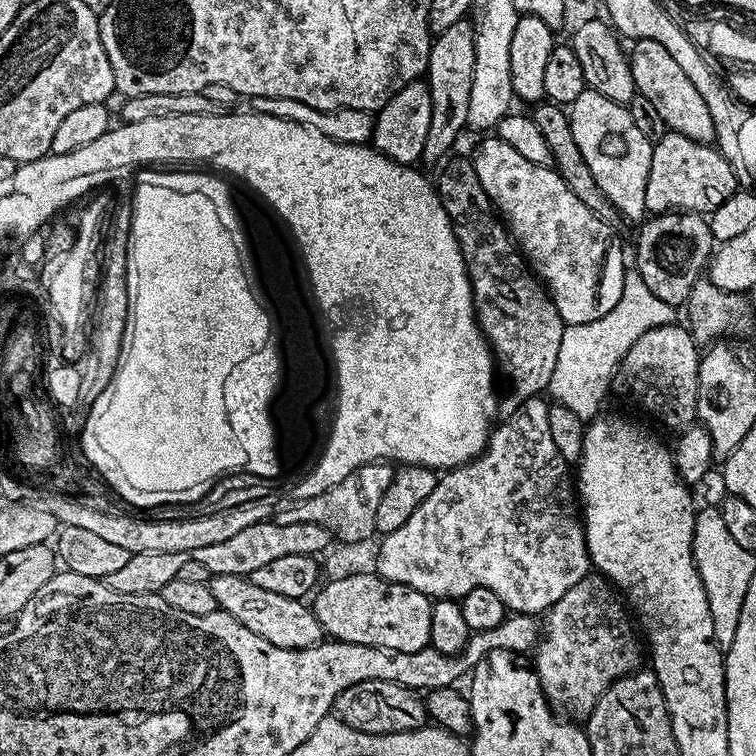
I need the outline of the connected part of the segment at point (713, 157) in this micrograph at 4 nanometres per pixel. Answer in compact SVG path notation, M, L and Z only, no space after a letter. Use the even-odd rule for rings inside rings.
M671 130L665 131L664 137L653 143L650 174L646 178L646 206L649 213L683 210L711 214L737 190L736 172L719 147L694 142Z

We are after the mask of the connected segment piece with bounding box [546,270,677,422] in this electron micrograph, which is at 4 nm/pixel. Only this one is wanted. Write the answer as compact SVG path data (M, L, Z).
M625 271L622 298L618 298L614 310L602 318L594 318L594 322L584 321L565 327L558 350L558 366L554 366L554 374L550 374L547 395L555 403L574 410L574 414L586 422L597 419L601 413L600 403L604 395L609 395L612 376L624 355L636 345L642 334L660 328L663 324L673 323L677 319L676 312L673 305L650 294L650 286L642 282L639 272Z

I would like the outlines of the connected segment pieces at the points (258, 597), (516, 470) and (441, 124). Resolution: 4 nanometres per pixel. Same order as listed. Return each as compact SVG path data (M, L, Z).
M214 576L210 583L217 609L230 614L230 618L238 618L238 622L258 634L258 638L266 638L266 642L283 648L313 648L315 644L325 643L325 630L307 603L286 598L286 594L261 590L246 576Z
M530 396L521 399L517 404L520 405L509 414L508 420L502 421L501 424L499 421L493 427L488 438L488 447L480 455L456 468L447 469L437 479L430 498L426 498L426 502L422 502L422 506L418 506L418 510L414 510L414 514L410 514L410 518L406 518L406 522L398 526L398 530L387 533L381 539L384 541L376 552L375 571L383 580L388 580L392 584L410 586L430 598L463 598L466 594L470 594L470 590L485 588L494 590L494 594L502 598L505 609L509 613L544 614L554 606L554 602L558 602L558 598L562 598L562 594L566 594L566 590L570 590L570 586L574 586L582 577L589 575L588 547L584 537L582 512L578 507L578 496L574 491L574 476L573 473L572 476L568 473L571 472L569 464L562 458L562 454L558 454L558 446L554 446L554 441L550 438L549 401L540 396Z
M467 19L459 20L454 26L450 26L450 30L439 33L433 39L426 73L426 83L432 99L432 117L430 134L426 134L423 155L425 161L443 161L453 151L451 148L455 146L460 131L468 128L467 111L474 81L474 64L475 27Z

